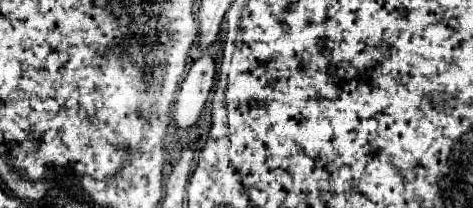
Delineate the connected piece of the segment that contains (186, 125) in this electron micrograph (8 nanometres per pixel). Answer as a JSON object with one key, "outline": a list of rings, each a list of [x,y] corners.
{"outline":[[[197,58],[185,76],[179,96],[175,100],[173,116],[179,128],[179,138],[185,140],[189,128],[197,124],[201,110],[207,102],[207,96],[215,82],[215,60],[213,58]]]}

